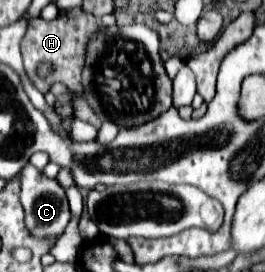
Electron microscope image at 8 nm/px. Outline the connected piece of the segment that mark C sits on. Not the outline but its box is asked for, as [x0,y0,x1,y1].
[20,164,70,236]

